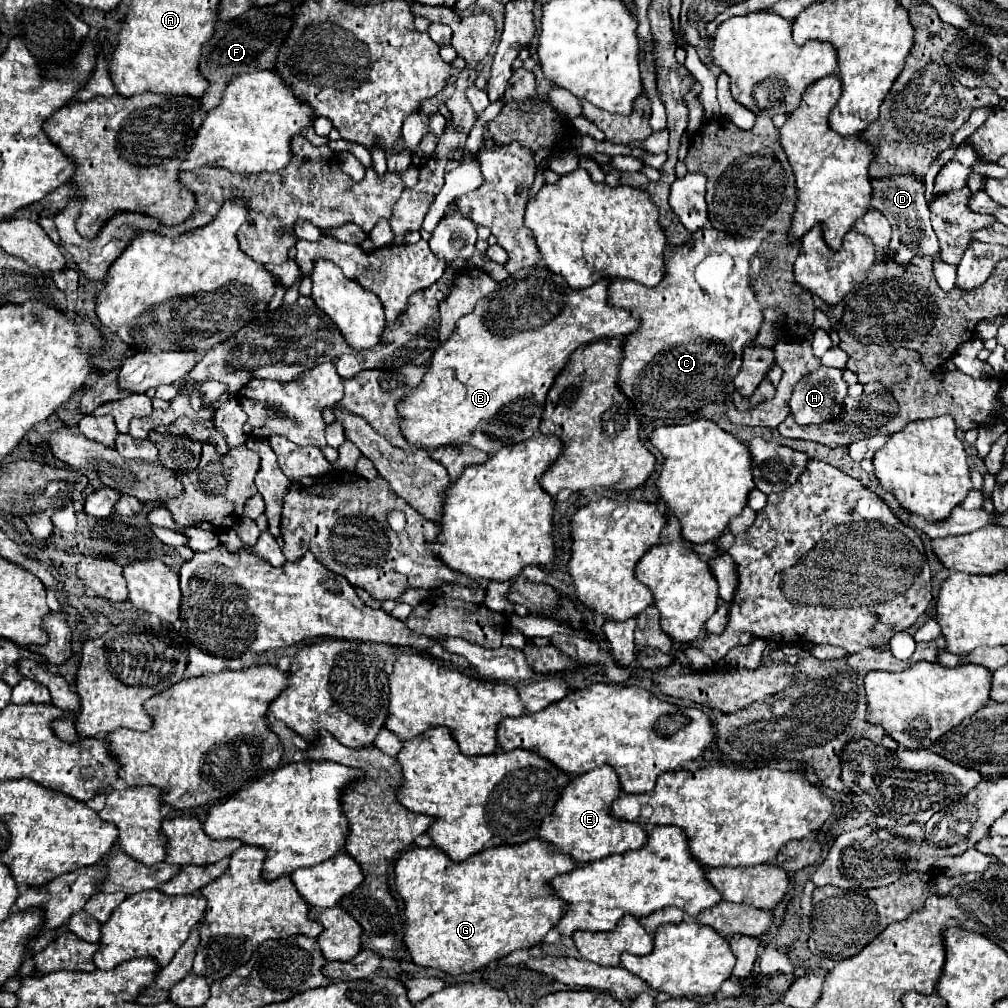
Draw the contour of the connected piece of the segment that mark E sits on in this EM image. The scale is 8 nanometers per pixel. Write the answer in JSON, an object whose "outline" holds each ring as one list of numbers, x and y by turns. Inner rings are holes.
{"outline":[[610,766,594,768,586,774,574,776,562,790,552,814,542,820,538,838,542,842,548,842,554,852,566,854,578,864,596,862,612,854,624,854,628,850,638,850,642,842,646,842,644,830,638,824,618,822,610,818,610,804,618,796,618,776,614,776,614,770,610,770]]}

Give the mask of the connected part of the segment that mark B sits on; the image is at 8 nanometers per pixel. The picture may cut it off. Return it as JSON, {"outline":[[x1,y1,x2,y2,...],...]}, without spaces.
{"outline":[[542,264,510,274,470,314,458,320,452,336,432,354,422,382,398,404,396,412,406,442,424,450,436,450,448,444,472,444,482,452,494,454,502,446,512,446,538,434,546,390,550,390,566,358,580,346,602,338,624,336,638,328,638,320,632,314,608,306,608,284,610,280,600,280,590,288,570,290,564,278,550,274]]}

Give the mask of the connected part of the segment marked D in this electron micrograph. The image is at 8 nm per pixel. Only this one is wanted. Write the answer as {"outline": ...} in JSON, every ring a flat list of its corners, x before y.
{"outline":[[888,176,888,178,870,178,872,200,870,208,882,212,892,224,892,240,890,250,894,252,892,260,896,264,910,262,914,254,930,254,938,256,938,240,934,238,934,230,930,224,930,210,924,198,926,184,912,176]]}

